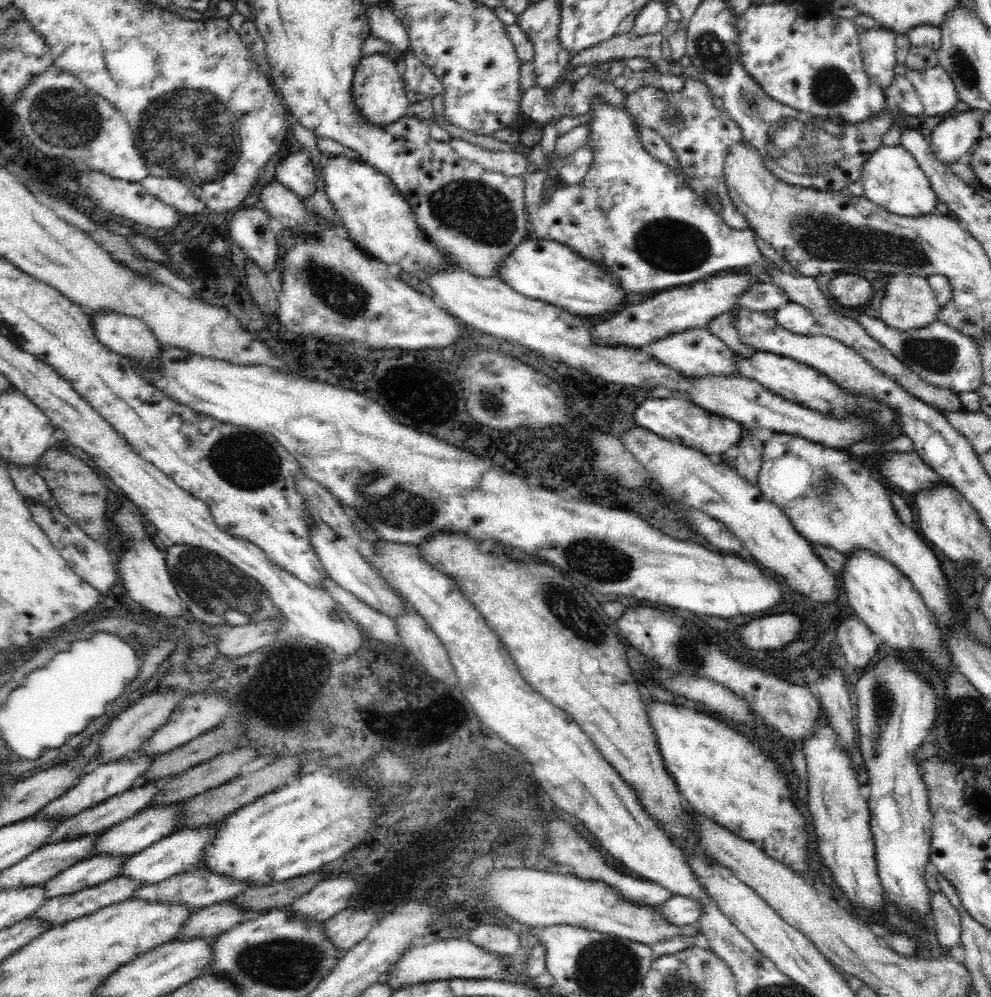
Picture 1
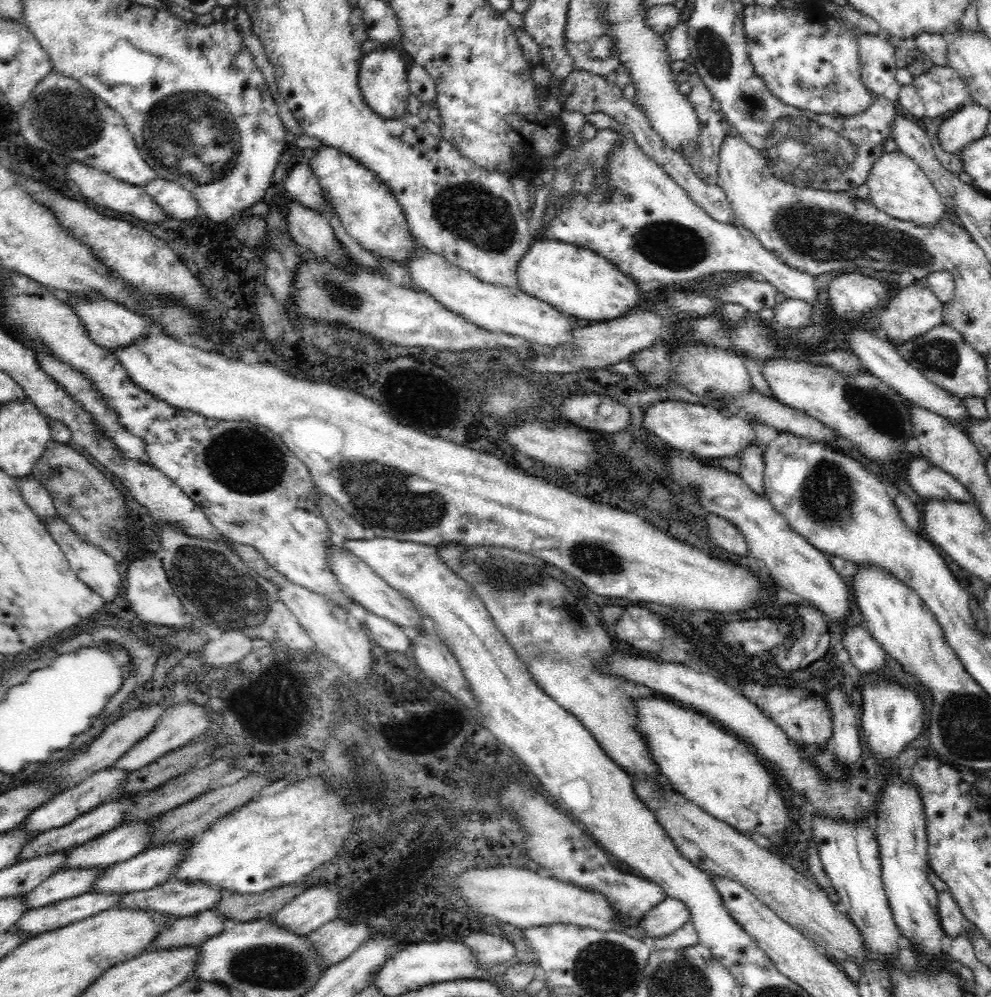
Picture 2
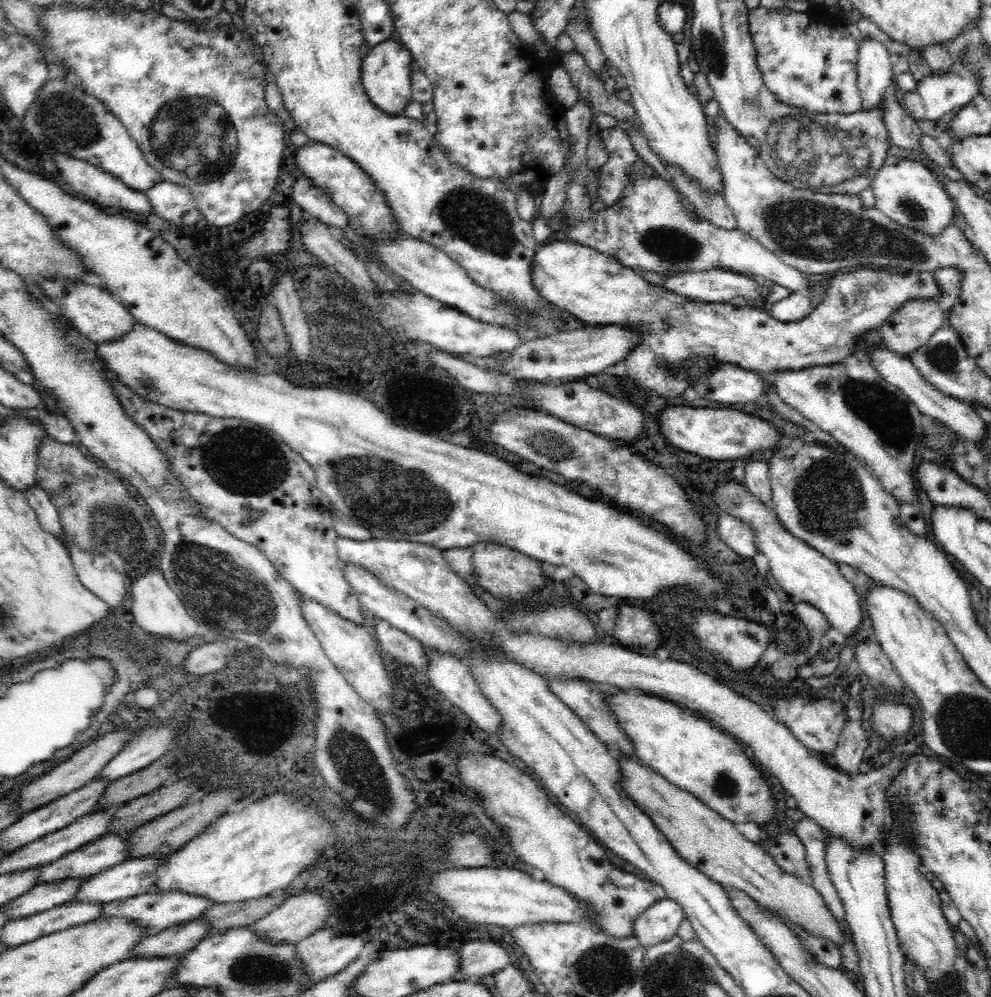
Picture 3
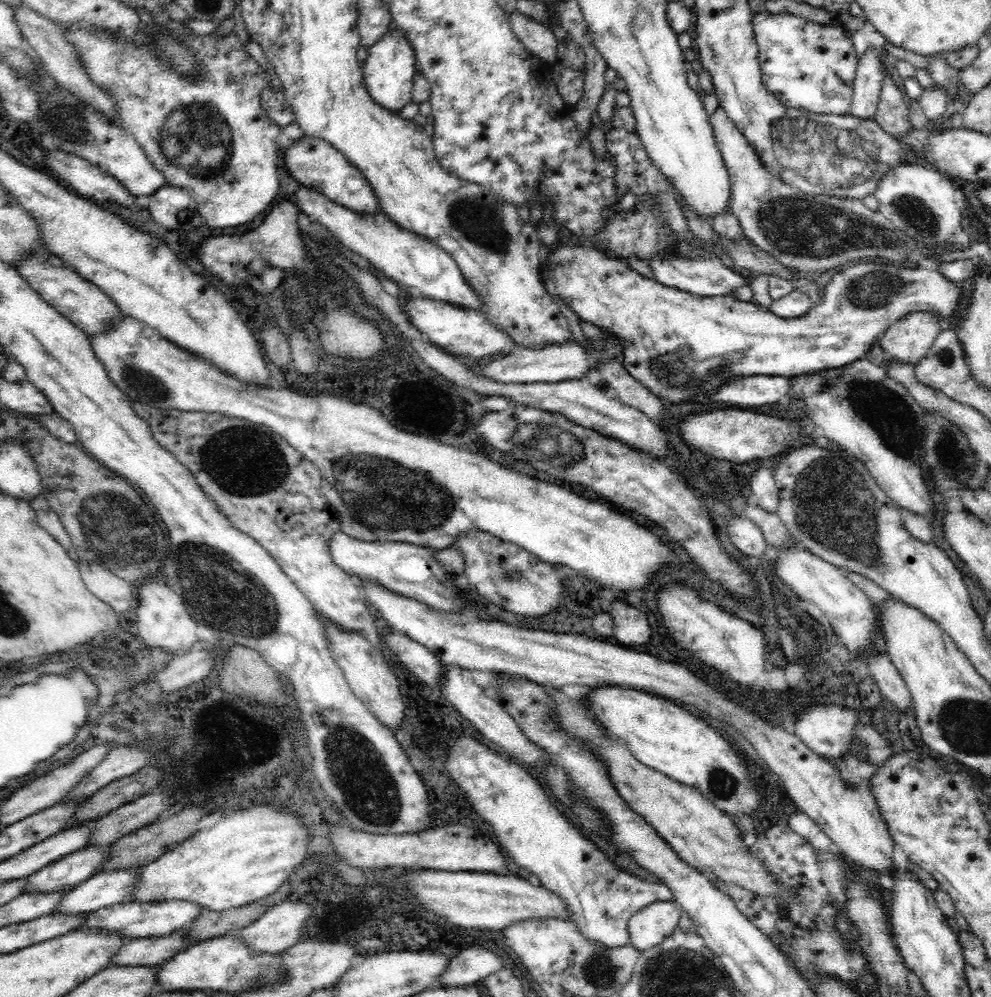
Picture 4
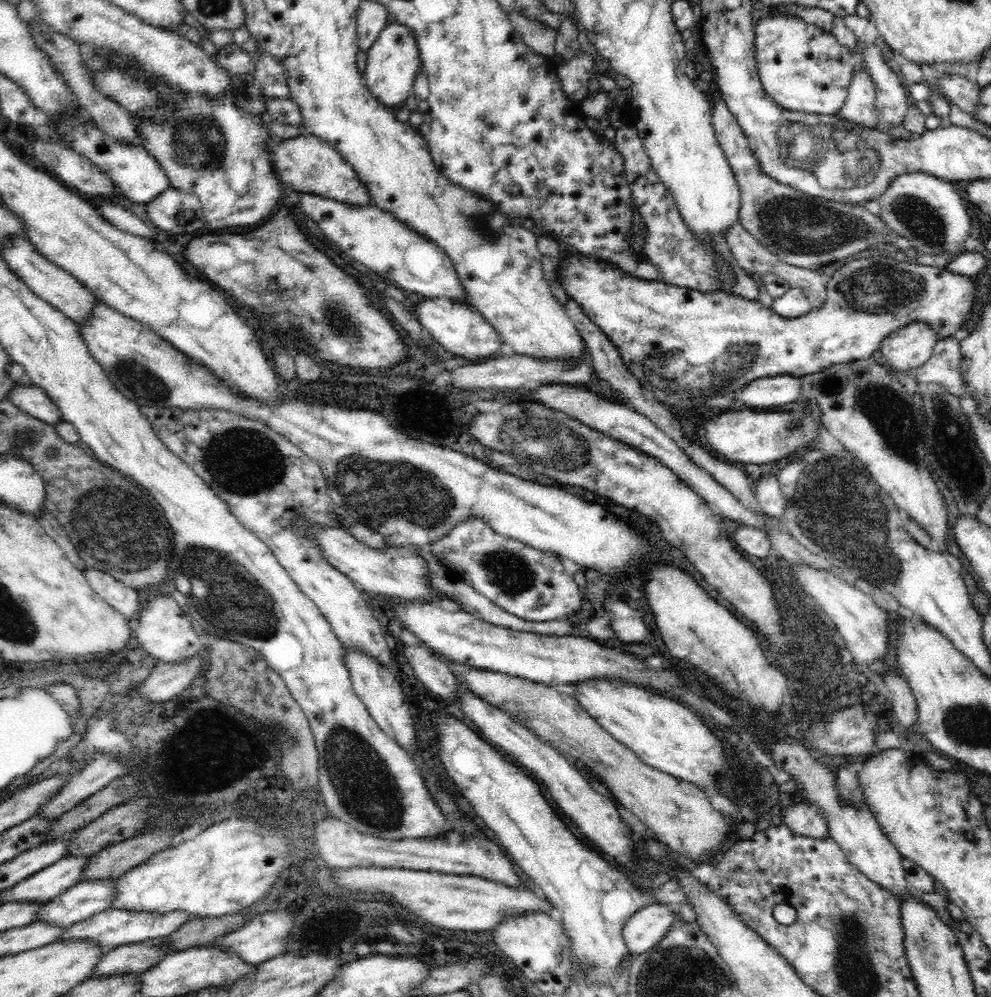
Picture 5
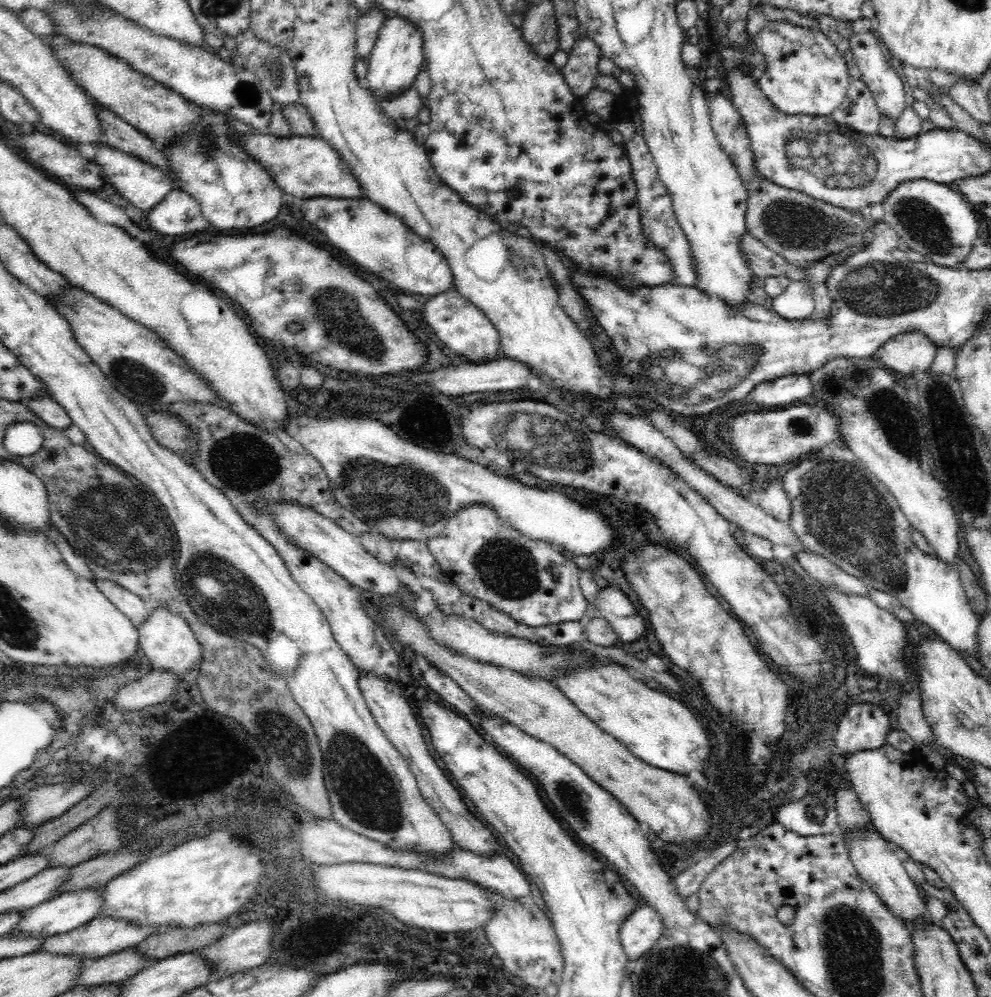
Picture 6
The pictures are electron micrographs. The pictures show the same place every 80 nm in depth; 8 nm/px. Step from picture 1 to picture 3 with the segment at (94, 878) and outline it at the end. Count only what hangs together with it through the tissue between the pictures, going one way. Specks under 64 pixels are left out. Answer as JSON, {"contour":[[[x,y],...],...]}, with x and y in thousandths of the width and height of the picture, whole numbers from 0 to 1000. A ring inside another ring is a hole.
{"contour":[[[61,881],[52,885],[40,885],[32,893],[8,904],[3,911],[9,921],[24,921],[38,915],[46,915],[54,909],[61,909],[75,903],[83,886],[89,881]]]}

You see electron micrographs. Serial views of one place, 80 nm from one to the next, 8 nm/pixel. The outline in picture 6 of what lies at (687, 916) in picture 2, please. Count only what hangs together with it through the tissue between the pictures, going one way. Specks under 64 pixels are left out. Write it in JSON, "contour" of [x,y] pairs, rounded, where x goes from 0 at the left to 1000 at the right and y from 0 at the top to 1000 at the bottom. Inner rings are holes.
{"contour":[[[654,907],[645,909],[628,926],[625,940],[636,964],[648,960],[667,940],[669,921]]]}

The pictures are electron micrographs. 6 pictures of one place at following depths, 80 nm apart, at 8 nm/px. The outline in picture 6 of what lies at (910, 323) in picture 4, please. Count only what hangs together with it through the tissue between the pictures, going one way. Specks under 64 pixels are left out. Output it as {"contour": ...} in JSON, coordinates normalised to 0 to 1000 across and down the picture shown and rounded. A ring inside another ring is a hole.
{"contour":[[[912,333],[894,341],[883,353],[884,360],[908,375],[934,374],[946,347],[931,333]]]}

